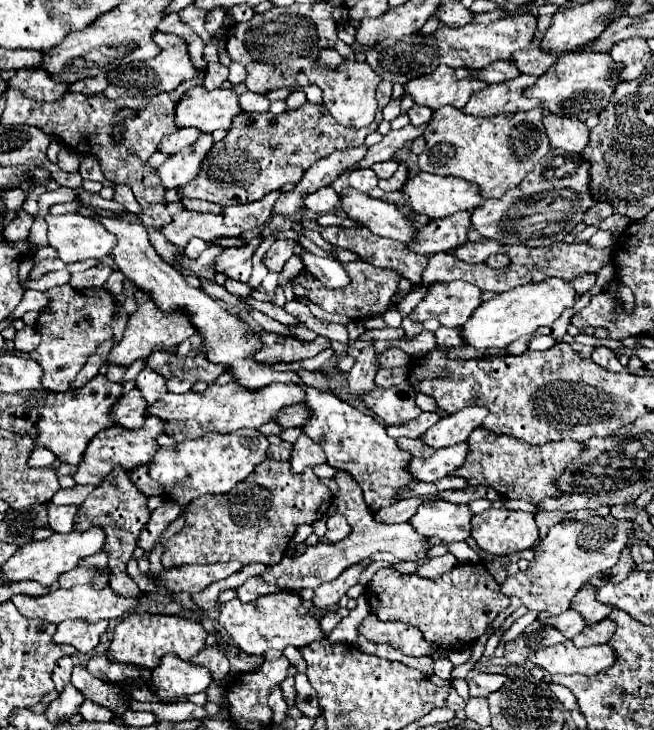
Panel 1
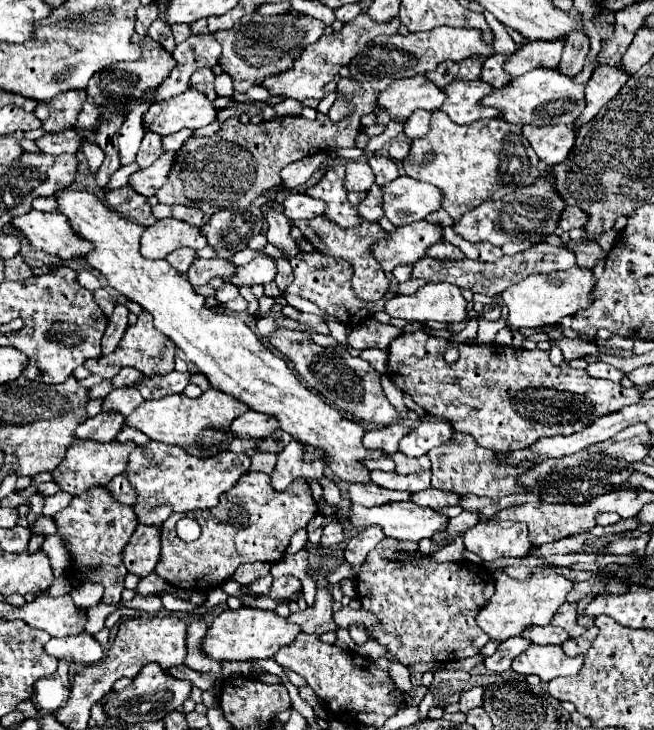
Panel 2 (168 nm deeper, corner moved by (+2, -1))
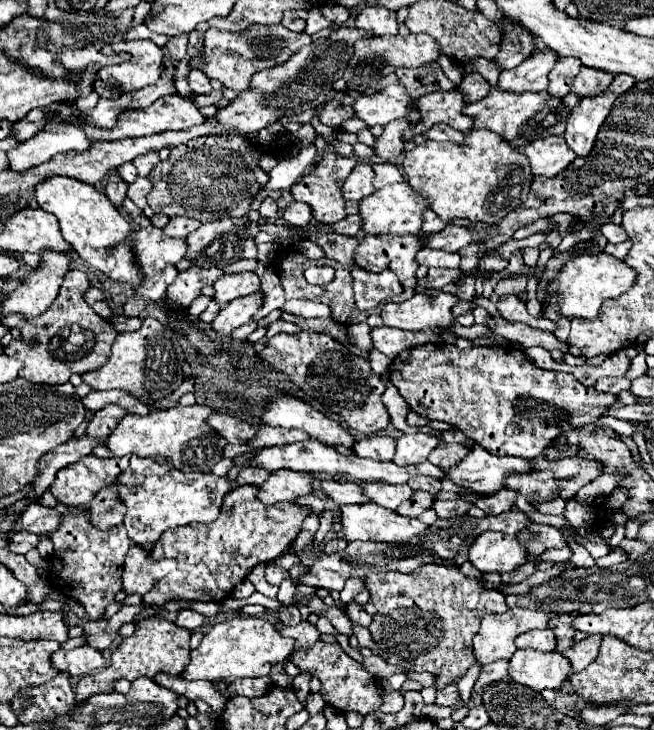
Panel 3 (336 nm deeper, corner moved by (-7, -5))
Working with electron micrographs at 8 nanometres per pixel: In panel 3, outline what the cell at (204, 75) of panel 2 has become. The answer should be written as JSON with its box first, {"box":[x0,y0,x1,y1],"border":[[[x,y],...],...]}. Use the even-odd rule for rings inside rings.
{"box":[187,69,211,93],"border":[[[191,69],[187,81],[189,81],[189,89],[193,93],[209,93],[211,91],[211,79],[205,77],[203,73],[199,73],[199,69]]]}

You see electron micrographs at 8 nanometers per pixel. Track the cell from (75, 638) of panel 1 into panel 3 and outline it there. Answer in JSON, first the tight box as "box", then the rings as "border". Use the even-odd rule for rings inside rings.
{"box":[51,645,105,677],"border":[[[83,645],[83,647],[71,649],[71,651],[65,651],[65,649],[55,651],[51,657],[51,663],[55,665],[55,669],[67,671],[69,677],[83,677],[83,675],[89,675],[89,673],[101,669],[105,659],[103,659],[101,651],[97,651],[89,645]]]}

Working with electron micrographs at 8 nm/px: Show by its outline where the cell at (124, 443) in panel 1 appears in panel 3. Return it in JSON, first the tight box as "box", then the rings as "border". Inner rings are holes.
{"box":[49,455,129,507],"border":[[[87,455],[79,459],[75,465],[61,469],[49,491],[55,495],[55,499],[61,505],[67,507],[87,505],[101,487],[109,487],[115,483],[117,473],[127,469],[127,463],[129,457],[99,459]]]}

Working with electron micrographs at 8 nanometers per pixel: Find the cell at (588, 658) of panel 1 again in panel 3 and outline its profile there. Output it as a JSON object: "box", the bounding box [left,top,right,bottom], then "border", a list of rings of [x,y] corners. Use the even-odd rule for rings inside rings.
{"box":[509,649,571,691],"border":[[[519,649],[509,659],[509,677],[533,691],[559,689],[571,673],[571,663],[557,651],[539,653],[535,649]]]}

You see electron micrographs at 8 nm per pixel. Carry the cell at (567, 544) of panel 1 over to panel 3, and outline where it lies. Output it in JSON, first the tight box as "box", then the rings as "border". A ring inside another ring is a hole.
{"box":[473,609,551,665],"border":[[[509,609],[503,615],[487,615],[481,621],[481,629],[473,639],[473,657],[479,665],[487,665],[499,659],[511,659],[515,653],[515,637],[531,631],[545,629],[551,615],[537,609]]]}

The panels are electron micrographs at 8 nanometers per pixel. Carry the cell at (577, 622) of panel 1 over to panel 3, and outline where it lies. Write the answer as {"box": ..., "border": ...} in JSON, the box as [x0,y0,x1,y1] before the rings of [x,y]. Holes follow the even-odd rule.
{"box":[515,629,555,651],"border":[[[533,629],[515,639],[517,649],[539,649],[539,651],[553,651],[555,649],[555,635],[551,629]]]}

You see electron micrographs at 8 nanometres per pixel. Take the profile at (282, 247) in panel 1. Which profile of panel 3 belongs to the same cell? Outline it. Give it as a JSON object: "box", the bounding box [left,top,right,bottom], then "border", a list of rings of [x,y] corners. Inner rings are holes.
{"box":[213,271,259,309],"border":[[[253,271],[223,275],[223,277],[219,277],[219,281],[213,283],[213,289],[215,289],[213,299],[223,309],[233,299],[245,297],[245,295],[251,295],[251,293],[259,291],[259,277]]]}

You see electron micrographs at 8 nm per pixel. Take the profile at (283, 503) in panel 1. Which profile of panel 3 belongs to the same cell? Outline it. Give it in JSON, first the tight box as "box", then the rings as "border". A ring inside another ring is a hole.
{"box":[143,485,309,605],"border":[[[241,485],[231,489],[221,503],[221,515],[211,525],[183,525],[179,529],[167,529],[153,545],[151,559],[175,559],[177,571],[159,579],[153,589],[143,595],[143,603],[147,605],[165,605],[169,601],[223,601],[231,595],[235,585],[239,585],[245,575],[259,563],[269,563],[291,547],[295,537],[299,535],[303,519],[309,515],[309,509],[299,509],[293,503],[279,503],[279,505],[263,505],[255,497],[255,485]]]}

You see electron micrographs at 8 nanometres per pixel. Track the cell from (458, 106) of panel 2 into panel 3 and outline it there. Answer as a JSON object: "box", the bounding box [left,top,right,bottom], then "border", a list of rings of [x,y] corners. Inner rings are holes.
{"box":[403,89,471,141],"border":[[[457,89],[443,91],[443,93],[429,93],[417,99],[417,107],[421,113],[421,121],[407,127],[403,131],[403,141],[411,141],[415,135],[427,133],[433,125],[445,123],[459,131],[471,129],[471,117],[463,115],[463,107],[467,103],[463,101],[463,95]]]}

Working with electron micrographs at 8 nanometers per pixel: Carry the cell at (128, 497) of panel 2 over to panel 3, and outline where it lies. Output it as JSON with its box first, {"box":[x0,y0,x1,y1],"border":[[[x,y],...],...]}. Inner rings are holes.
{"box":[89,485,123,531],"border":[[[115,485],[101,489],[89,503],[89,509],[91,525],[101,531],[123,523],[123,503],[115,501]]]}

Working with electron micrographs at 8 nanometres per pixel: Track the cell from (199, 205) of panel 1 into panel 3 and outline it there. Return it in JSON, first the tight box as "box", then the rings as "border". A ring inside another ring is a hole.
{"box":[163,217,201,239],"border":[[[173,217],[169,219],[169,223],[163,227],[163,237],[177,237],[177,239],[185,239],[189,233],[193,233],[201,223],[199,221],[191,221],[189,217]]]}

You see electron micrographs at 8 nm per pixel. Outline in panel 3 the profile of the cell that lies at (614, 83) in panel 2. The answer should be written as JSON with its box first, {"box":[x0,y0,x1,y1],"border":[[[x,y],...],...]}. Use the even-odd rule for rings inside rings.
{"box":[563,93,615,157],"border":[[[601,93],[599,97],[581,99],[579,105],[571,109],[563,137],[567,145],[577,153],[577,157],[587,157],[591,153],[599,127],[609,115],[615,99],[615,93]]]}

